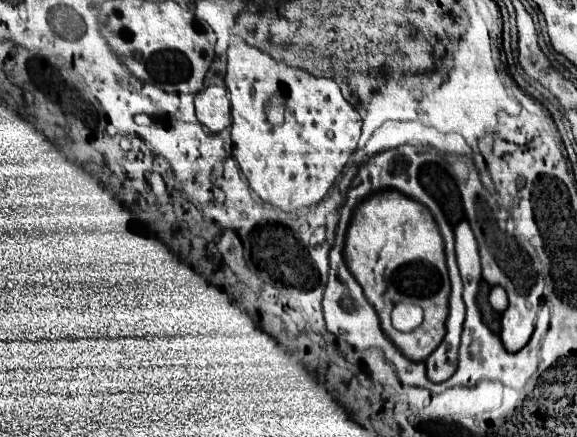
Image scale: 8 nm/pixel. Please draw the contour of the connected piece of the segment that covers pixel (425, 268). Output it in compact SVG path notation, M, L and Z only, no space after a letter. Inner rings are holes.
M400 192L372 194L368 202L356 208L352 226L348 226L344 256L368 302L378 312L386 336L410 360L426 360L426 356L430 356L444 338L450 296L444 242L432 214L420 202L412 202L412 198L404 198ZM396 302L418 304L424 310L422 326L412 332L396 330L390 322L392 304Z

